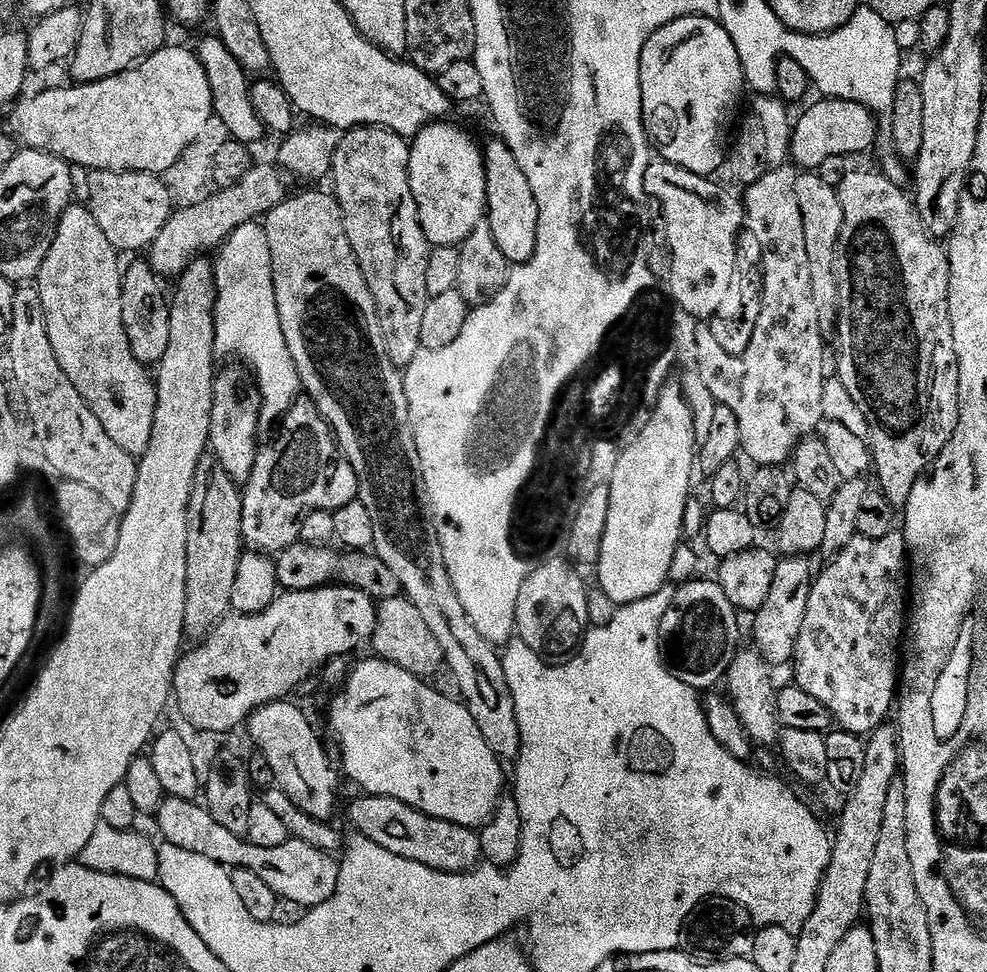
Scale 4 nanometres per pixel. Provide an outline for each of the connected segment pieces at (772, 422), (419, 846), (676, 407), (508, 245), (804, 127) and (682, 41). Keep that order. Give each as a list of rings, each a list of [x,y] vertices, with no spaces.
[[[770,170],[762,178],[758,178],[758,182],[747,185],[746,191],[743,193],[742,203],[744,206],[744,214],[746,217],[747,231],[752,231],[756,235],[756,240],[760,243],[760,261],[759,267],[762,269],[763,275],[763,296],[761,298],[761,312],[755,316],[755,328],[753,330],[753,339],[749,348],[740,357],[734,357],[728,354],[717,341],[710,330],[709,325],[700,324],[696,327],[694,334],[694,344],[696,346],[696,368],[700,371],[700,380],[702,388],[713,396],[717,404],[722,406],[730,406],[730,410],[734,410],[734,418],[738,418],[738,434],[740,435],[740,452],[748,455],[753,460],[753,465],[759,467],[784,466],[792,459],[792,453],[803,440],[809,439],[813,435],[812,432],[821,427],[825,423],[824,411],[822,410],[822,394],[824,393],[824,381],[826,373],[824,373],[824,340],[825,333],[820,330],[820,315],[818,314],[818,306],[814,302],[814,290],[812,289],[812,279],[810,278],[810,258],[806,258],[806,230],[802,222],[802,210],[798,206],[798,194],[796,193],[796,185],[793,177],[787,176],[787,171]]]
[[[367,794],[357,797],[348,808],[348,820],[353,824],[351,827],[370,838],[370,842],[378,842],[382,850],[410,858],[410,862],[422,862],[422,866],[430,866],[439,872],[470,872],[481,863],[480,838],[473,829],[430,818],[398,802],[398,798]]]
[[[668,382],[665,384],[664,388],[660,391],[660,397],[657,398],[657,404],[653,408],[653,414],[650,415],[649,422],[646,423],[646,428],[642,430],[642,434],[638,434],[638,438],[634,438],[634,442],[630,442],[630,446],[627,450],[623,452],[622,455],[618,458],[618,466],[614,466],[614,474],[612,475],[612,479],[608,481],[607,486],[610,490],[610,510],[606,514],[606,534],[602,534],[602,554],[600,555],[599,564],[595,565],[594,572],[597,572],[600,575],[600,580],[598,580],[598,587],[604,591],[605,594],[610,597],[617,606],[623,606],[625,604],[633,604],[634,602],[638,602],[642,598],[650,598],[653,596],[658,590],[662,590],[669,583],[670,580],[670,562],[674,562],[674,554],[680,548],[682,543],[682,537],[680,535],[685,532],[688,536],[696,536],[699,537],[704,530],[704,521],[706,519],[706,511],[704,512],[704,508],[699,504],[696,500],[688,500],[688,491],[692,488],[692,468],[694,472],[694,465],[698,460],[698,445],[695,440],[695,418],[692,416],[692,406],[691,403],[686,399],[686,394],[684,398],[684,388],[680,384],[673,384],[673,382]]]
[[[493,138],[488,148],[486,144],[483,154],[488,199],[486,222],[490,226],[490,234],[494,234],[494,242],[498,242],[498,250],[502,250],[509,265],[525,264],[536,249],[538,206],[534,198],[534,190],[530,190],[530,182],[526,182],[526,174],[522,174],[522,166],[518,166],[510,146],[506,146],[503,140]]]
[[[831,98],[817,99],[817,104],[812,104],[801,116],[795,117],[792,126],[792,155],[791,163],[797,164],[800,170],[819,170],[822,162],[831,156],[847,156],[855,158],[859,152],[864,152],[876,140],[877,117],[869,112],[866,106],[862,106],[853,100],[834,100]]]
[[[683,16],[662,26],[662,30],[649,38],[642,50],[640,81],[643,128],[647,139],[652,139],[653,146],[660,151],[657,152],[659,159],[674,166],[682,166],[682,170],[690,170],[690,174],[715,177],[715,172],[725,167],[730,137],[738,120],[736,107],[746,93],[738,50],[734,50],[734,42],[730,42],[730,34],[726,34],[719,19],[710,16]]]

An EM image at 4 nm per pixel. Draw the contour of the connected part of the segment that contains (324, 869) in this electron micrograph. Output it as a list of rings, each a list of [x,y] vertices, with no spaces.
[[[165,799],[155,816],[161,826],[159,835],[163,843],[190,850],[190,854],[202,854],[202,858],[210,858],[210,862],[218,862],[229,870],[250,870],[258,874],[258,878],[262,878],[270,890],[274,890],[277,898],[297,904],[300,910],[322,906],[322,902],[329,900],[334,890],[338,890],[339,859],[333,853],[314,850],[314,846],[307,842],[290,838],[273,848],[251,844],[247,838],[230,834],[230,830],[218,826],[207,807],[196,800]]]

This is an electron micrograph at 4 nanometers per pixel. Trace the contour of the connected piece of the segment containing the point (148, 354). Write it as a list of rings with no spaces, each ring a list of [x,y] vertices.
[[[136,258],[132,265],[123,269],[122,275],[122,322],[126,326],[126,338],[130,338],[130,350],[134,358],[145,366],[159,365],[160,360],[166,354],[166,346],[170,343],[170,300],[164,296],[165,281],[152,269],[151,263],[147,259]]]

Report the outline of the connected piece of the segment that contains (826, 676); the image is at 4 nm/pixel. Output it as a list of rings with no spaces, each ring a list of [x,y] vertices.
[[[897,530],[886,534],[886,538],[875,540],[865,536],[855,536],[845,548],[827,561],[824,569],[819,569],[818,575],[812,581],[810,602],[806,602],[806,618],[802,618],[802,634],[798,634],[796,643],[796,678],[794,684],[816,698],[829,711],[833,721],[843,731],[853,732],[855,736],[867,737],[875,728],[889,719],[888,711],[893,711],[898,700],[898,681],[902,671],[902,641],[906,636],[906,593],[910,588],[910,561],[908,558],[908,544],[904,540],[903,531]]]

